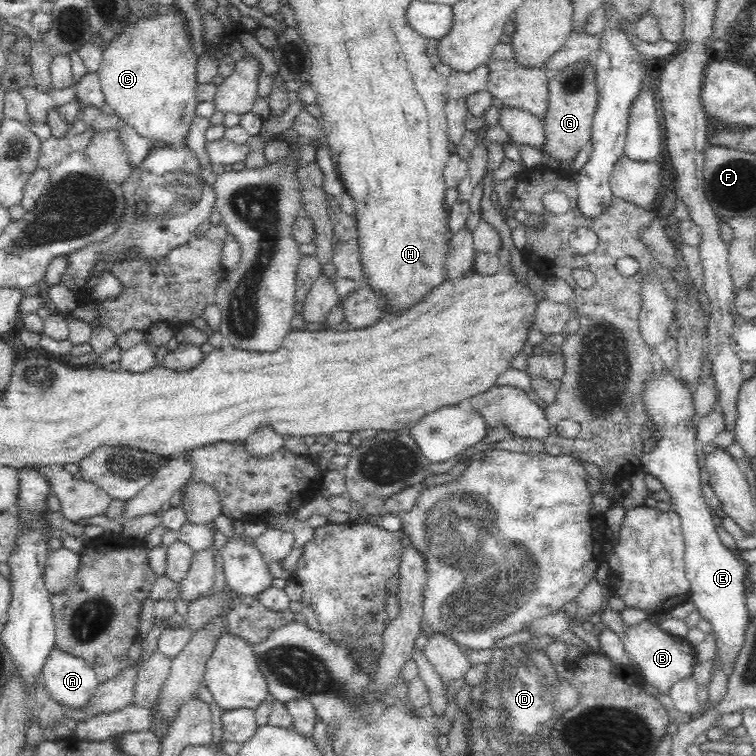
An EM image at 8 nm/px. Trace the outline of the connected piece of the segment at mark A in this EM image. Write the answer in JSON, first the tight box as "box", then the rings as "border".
{"box":[40,648,100,710],"border":[[[56,648],[48,656],[40,678],[50,698],[72,710],[90,706],[100,683],[90,664]]]}

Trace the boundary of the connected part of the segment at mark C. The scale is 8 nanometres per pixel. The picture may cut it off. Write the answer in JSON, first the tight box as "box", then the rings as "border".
{"box":[99,6,198,147],"border":[[[158,6],[158,14],[154,18],[142,17],[133,26],[120,34],[112,44],[103,50],[99,75],[105,103],[120,119],[130,124],[136,132],[152,141],[162,140],[171,142],[171,147],[186,145],[188,127],[192,119],[196,118],[198,100],[196,99],[197,62],[192,42],[188,41],[189,27],[183,22],[184,13],[179,7],[164,9]]]}

